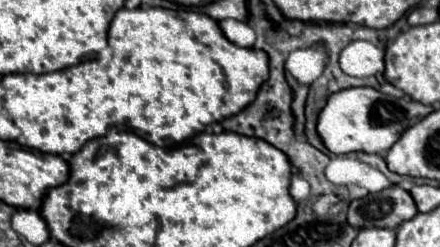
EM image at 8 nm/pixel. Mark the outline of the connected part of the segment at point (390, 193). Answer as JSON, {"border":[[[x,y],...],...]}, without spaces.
{"border":[[[390,186],[378,194],[352,200],[348,206],[348,224],[352,228],[390,228],[414,218],[418,208],[412,196],[400,186]]]}

